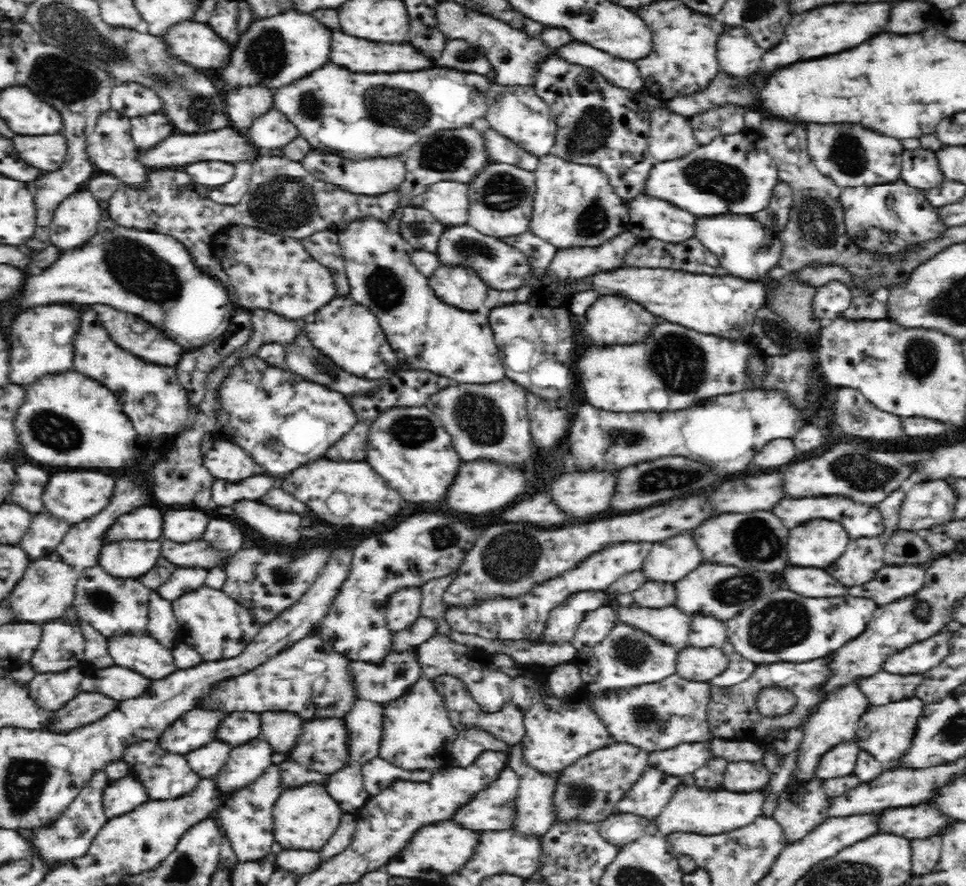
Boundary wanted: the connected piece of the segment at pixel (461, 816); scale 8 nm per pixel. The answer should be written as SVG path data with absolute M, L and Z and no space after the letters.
M506 767L492 785L482 790L453 819L459 825L472 830L510 830L518 815L520 778Z

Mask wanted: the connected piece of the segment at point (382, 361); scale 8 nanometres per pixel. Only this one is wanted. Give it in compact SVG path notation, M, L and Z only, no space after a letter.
M338 296L323 309L302 320L304 334L312 346L326 354L342 370L360 378L388 378L396 372L398 360L380 327L378 317L368 308L357 304L348 296Z

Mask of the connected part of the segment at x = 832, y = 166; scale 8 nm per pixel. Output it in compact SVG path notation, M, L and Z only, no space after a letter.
M806 124L808 154L811 162L839 187L872 186L888 184L900 178L904 146L900 140L882 136L876 130L868 130L858 124Z

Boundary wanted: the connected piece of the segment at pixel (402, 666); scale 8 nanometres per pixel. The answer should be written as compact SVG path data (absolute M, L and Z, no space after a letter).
M414 648L392 651L382 664L352 661L351 669L360 690L359 698L372 702L398 700L422 676L422 665Z

